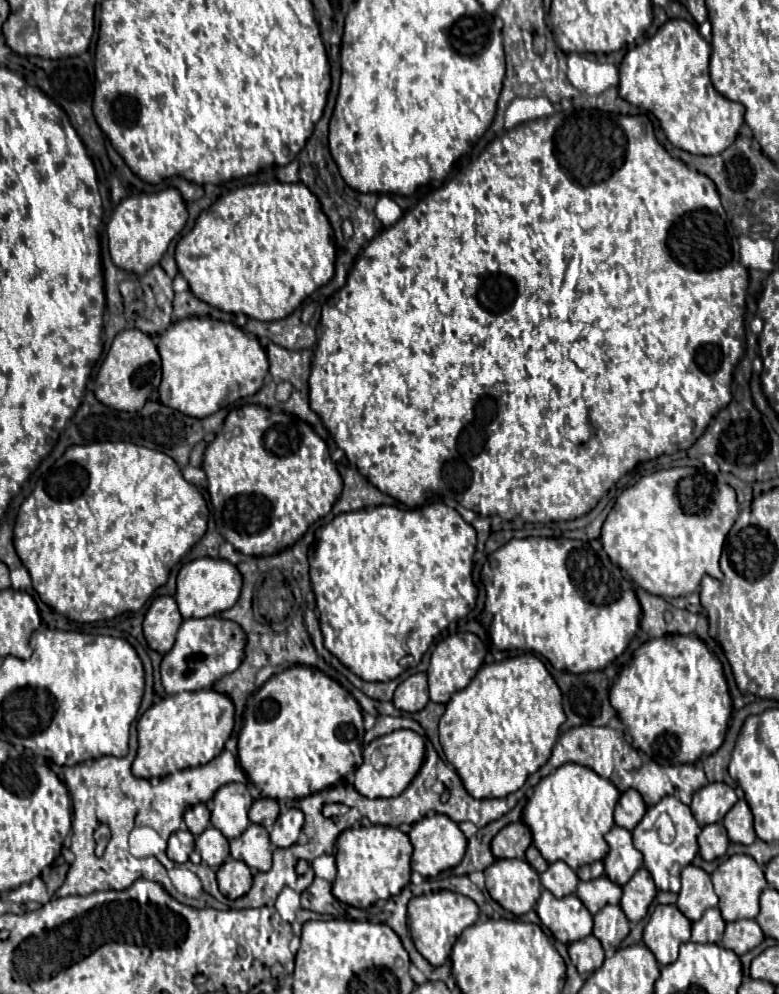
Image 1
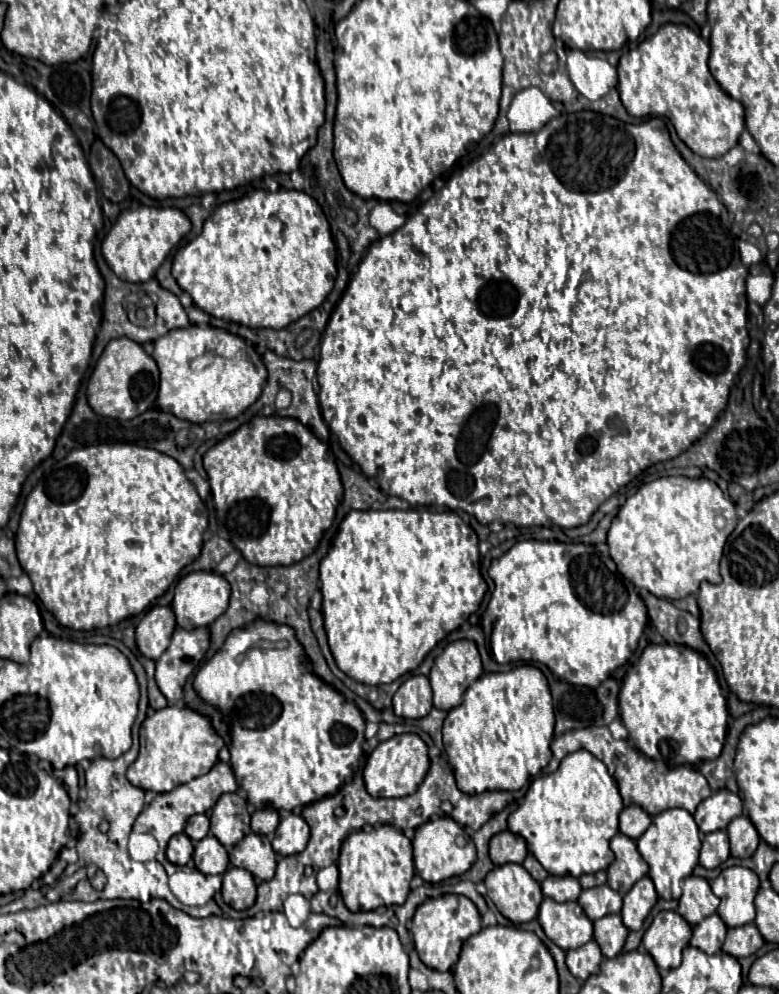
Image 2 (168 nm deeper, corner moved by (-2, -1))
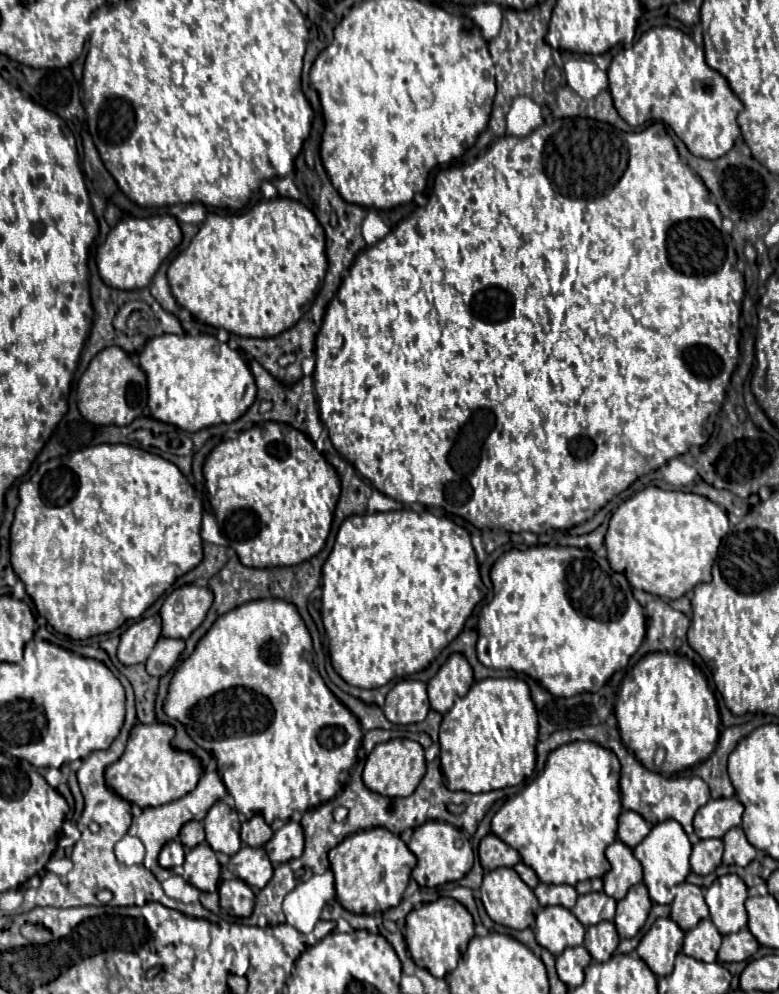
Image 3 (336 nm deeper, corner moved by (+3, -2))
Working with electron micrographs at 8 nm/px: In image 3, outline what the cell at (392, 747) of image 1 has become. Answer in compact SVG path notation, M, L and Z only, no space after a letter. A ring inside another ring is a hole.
M394 738L394 740L388 740L388 742L382 742L378 744L368 760L366 760L366 766L364 766L364 784L372 790L372 792L378 792L382 796L410 796L418 782L422 780L426 772L426 762L424 762L424 748L414 742L414 740L408 740L408 746L400 740L400 738Z

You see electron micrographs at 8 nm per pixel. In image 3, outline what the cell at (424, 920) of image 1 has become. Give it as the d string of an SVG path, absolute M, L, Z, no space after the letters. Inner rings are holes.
M438 898L436 902L422 904L406 916L406 946L420 968L428 968L436 978L444 978L452 968L456 968L464 948L474 936L472 914L452 898Z

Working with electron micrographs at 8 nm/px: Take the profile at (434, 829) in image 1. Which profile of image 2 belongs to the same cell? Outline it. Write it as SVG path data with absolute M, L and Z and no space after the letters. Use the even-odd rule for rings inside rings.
M439 817L439 819L423 823L415 831L413 859L415 859L415 869L423 881L439 883L449 877L463 875L477 861L477 853L475 853L471 837L463 831L461 825L457 825L451 817Z

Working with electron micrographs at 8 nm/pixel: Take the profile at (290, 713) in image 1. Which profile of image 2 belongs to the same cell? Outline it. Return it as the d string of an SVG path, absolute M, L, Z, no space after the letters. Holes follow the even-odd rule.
M255 619L245 627L233 629L223 647L201 665L193 679L193 689L207 705L213 705L223 715L231 715L231 767L237 783L247 793L247 801L257 809L267 805L287 811L305 807L337 793L359 767L365 719L353 701L347 701L313 673L293 627Z

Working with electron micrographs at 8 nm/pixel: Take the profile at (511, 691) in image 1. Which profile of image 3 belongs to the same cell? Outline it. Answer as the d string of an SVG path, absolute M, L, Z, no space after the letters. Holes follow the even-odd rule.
M484 678L444 714L439 729L440 762L450 790L490 792L518 786L534 774L538 712L530 688L520 678Z

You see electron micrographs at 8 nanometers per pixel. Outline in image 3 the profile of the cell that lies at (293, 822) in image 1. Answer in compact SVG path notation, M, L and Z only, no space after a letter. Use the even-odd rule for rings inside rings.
M286 822L274 836L264 844L272 864L282 864L292 858L300 858L304 852L304 832L298 822Z

